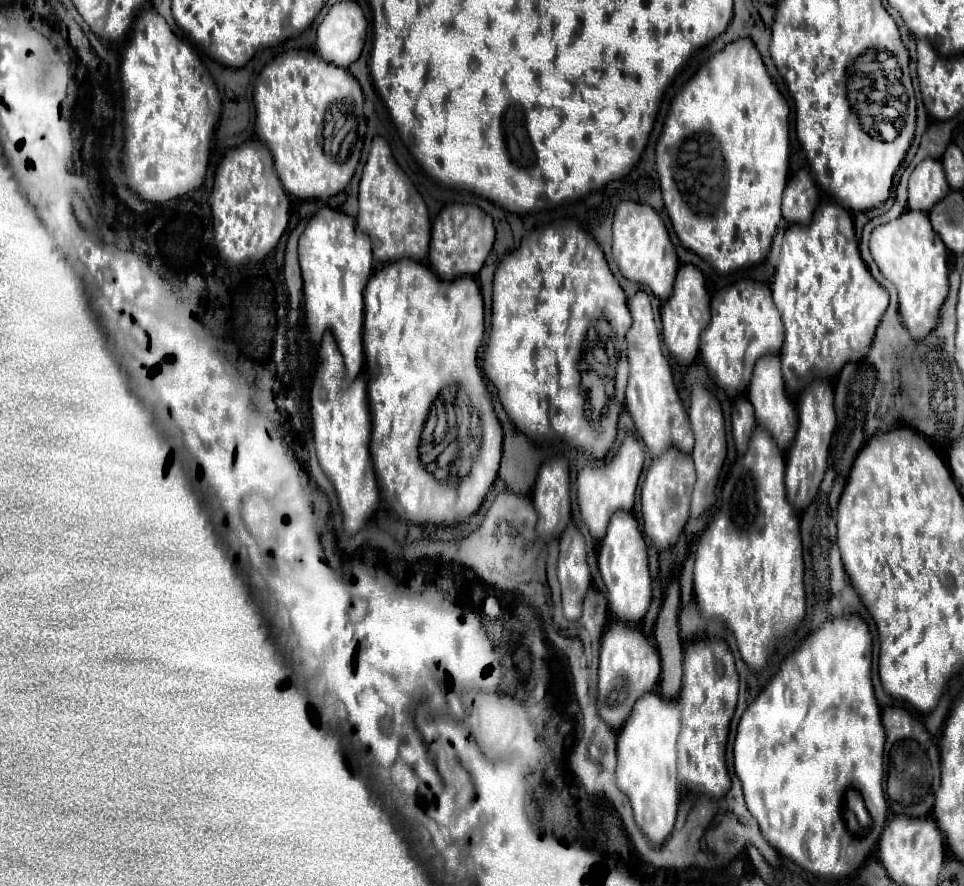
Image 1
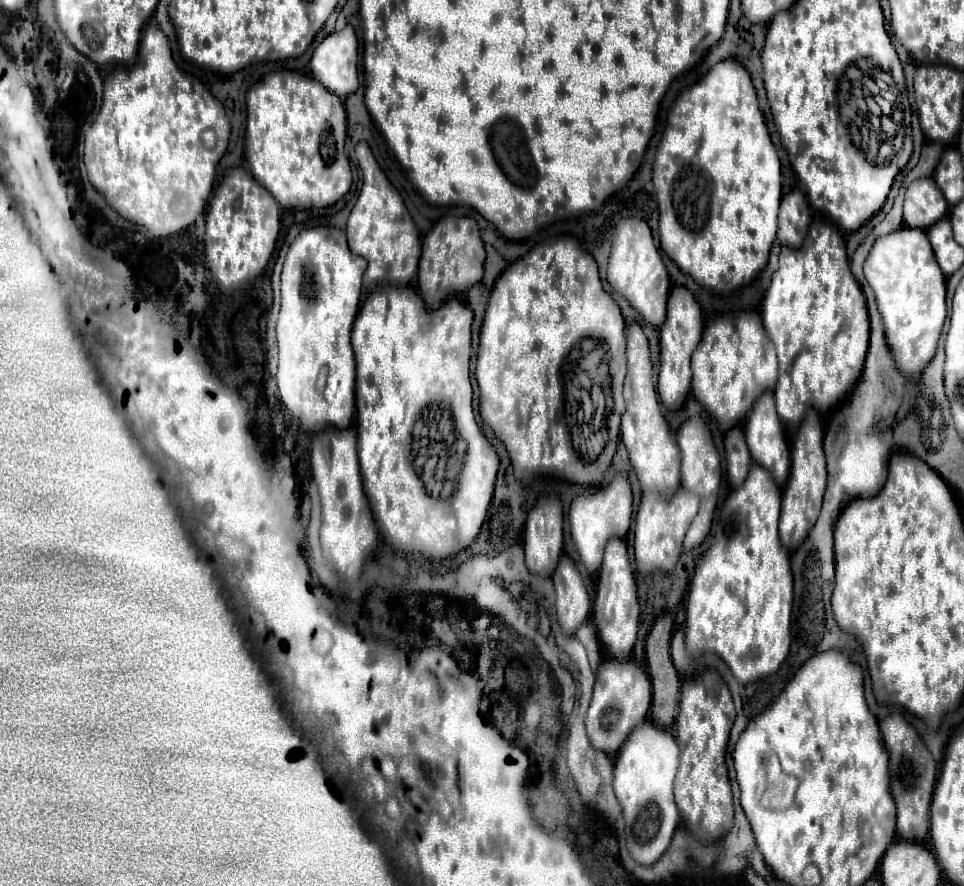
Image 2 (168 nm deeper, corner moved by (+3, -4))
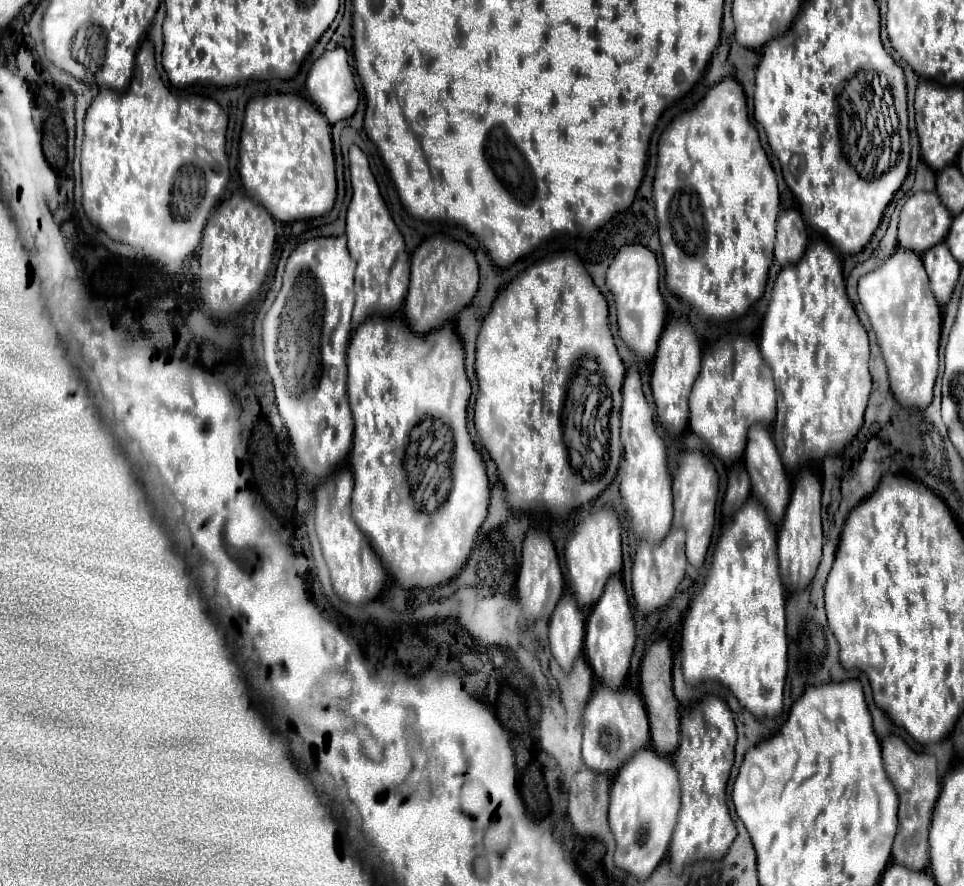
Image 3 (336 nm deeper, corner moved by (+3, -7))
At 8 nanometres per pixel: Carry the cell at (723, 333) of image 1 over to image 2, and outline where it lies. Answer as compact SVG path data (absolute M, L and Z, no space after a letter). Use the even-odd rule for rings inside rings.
M744 311L726 317L714 317L706 325L704 337L692 357L692 391L694 397L704 405L704 409L720 423L722 431L728 431L730 427L734 427L734 423L744 421L756 397L766 389L774 389L776 377L778 377L778 357L776 357L774 343L770 341L762 325L760 313Z

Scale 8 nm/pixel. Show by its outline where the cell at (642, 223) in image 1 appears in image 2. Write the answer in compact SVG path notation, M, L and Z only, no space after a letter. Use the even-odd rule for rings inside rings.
M624 217L618 221L608 259L608 283L614 291L624 295L628 303L654 327L660 327L666 319L670 277L664 261L654 245L652 231L644 219Z

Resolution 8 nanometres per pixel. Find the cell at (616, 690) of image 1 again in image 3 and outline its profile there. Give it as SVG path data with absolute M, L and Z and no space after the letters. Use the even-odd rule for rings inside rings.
M598 686L594 690L594 694L590 696L590 702L586 706L584 712L584 744L582 744L582 758L586 762L586 766L594 772L600 774L616 774L620 770L620 766L632 758L632 754L640 748L644 748L650 742L650 727L644 704L638 696L636 690L632 688L620 688L618 692L614 692L612 688L606 686Z

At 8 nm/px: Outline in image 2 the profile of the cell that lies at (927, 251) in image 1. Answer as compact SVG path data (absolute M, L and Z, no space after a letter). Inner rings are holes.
M902 227L878 237L866 257L864 275L876 293L886 341L898 361L898 369L908 377L920 377L924 365L934 357L946 321L946 277L930 249L926 233Z

